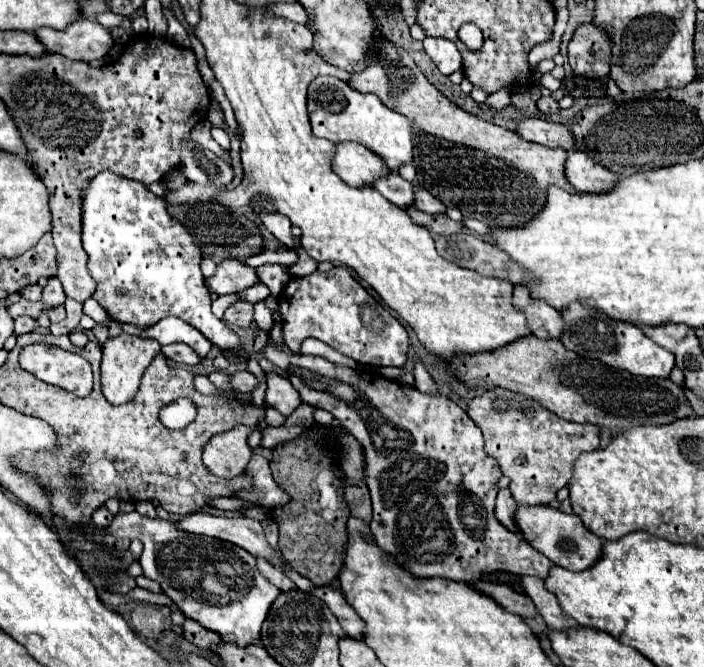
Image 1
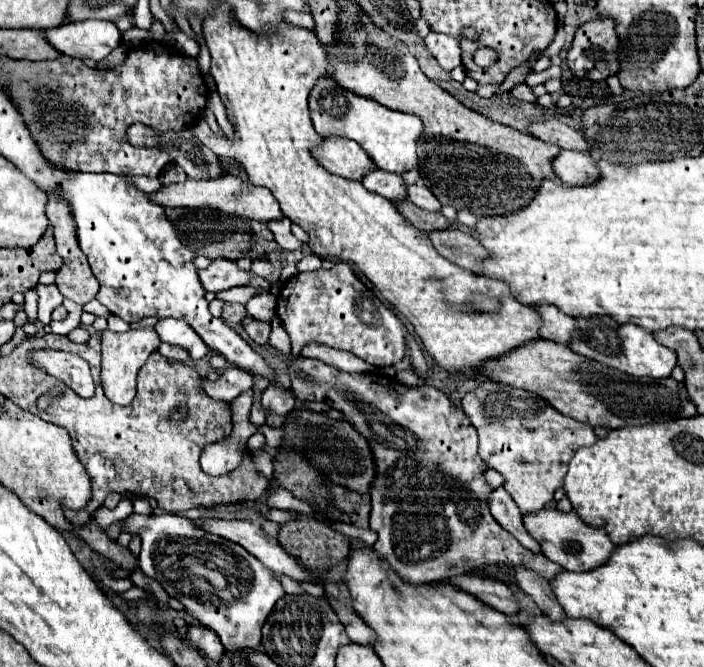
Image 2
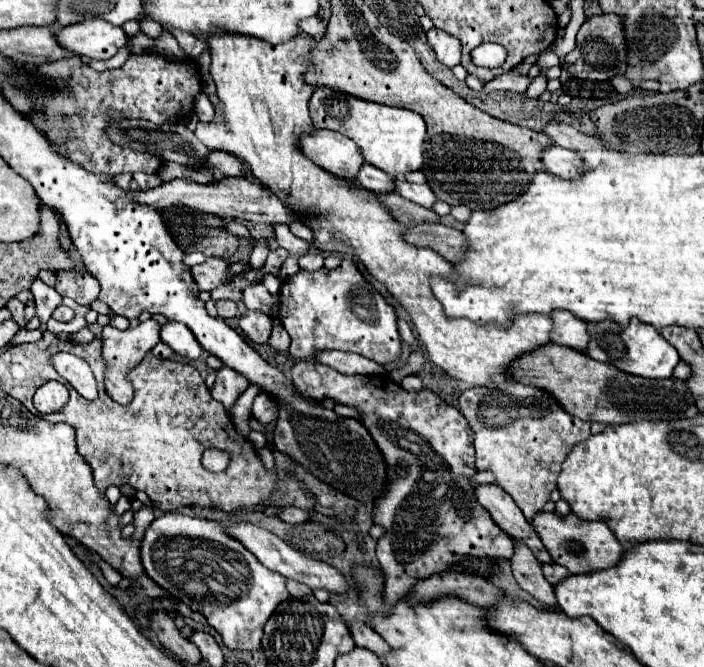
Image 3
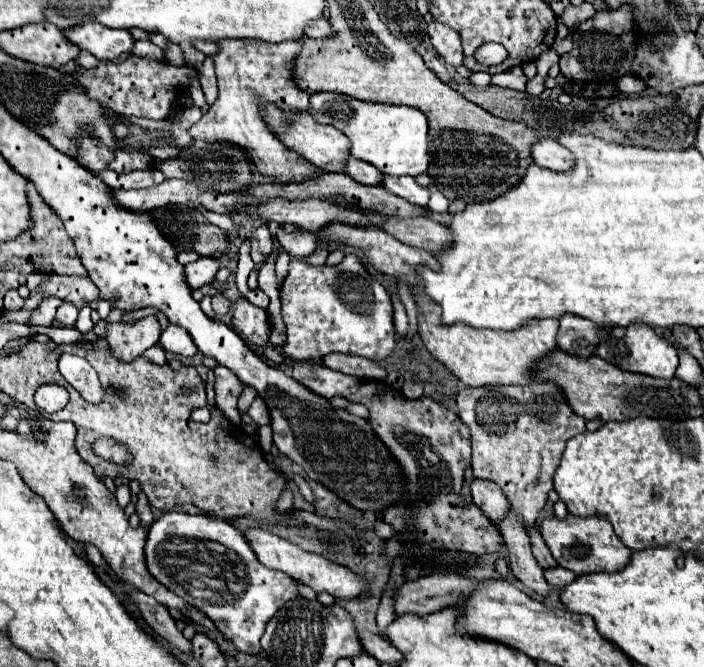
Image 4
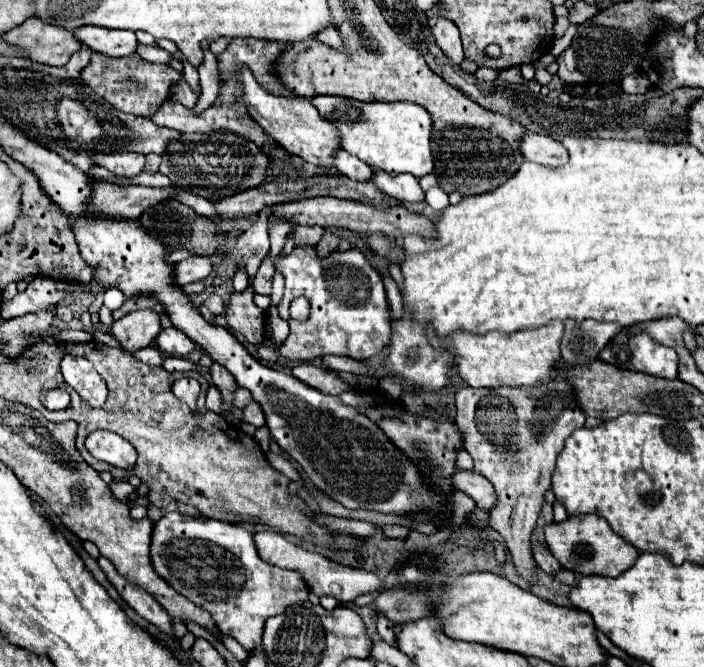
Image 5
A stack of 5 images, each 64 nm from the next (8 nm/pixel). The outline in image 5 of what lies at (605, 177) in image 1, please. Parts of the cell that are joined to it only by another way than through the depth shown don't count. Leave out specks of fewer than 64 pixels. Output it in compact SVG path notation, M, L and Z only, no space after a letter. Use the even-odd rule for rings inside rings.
M526 132L520 138L520 152L526 160L536 164L546 164L546 166L560 166L568 160L566 148L560 142L542 134Z

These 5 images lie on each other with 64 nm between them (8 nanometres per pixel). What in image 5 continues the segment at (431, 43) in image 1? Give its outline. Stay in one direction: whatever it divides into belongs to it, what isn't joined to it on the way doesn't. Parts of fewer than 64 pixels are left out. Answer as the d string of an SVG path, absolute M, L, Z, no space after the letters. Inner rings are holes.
M430 16L428 26L432 28L432 34L434 34L438 46L442 48L442 52L450 60L460 64L464 58L464 52L462 52L462 42L460 42L456 24L452 24L448 18L442 18L442 16Z

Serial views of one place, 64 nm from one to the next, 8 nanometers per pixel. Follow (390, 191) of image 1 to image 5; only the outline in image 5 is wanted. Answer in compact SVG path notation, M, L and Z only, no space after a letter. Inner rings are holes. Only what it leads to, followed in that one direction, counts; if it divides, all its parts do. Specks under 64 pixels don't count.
M338 148L334 152L334 166L338 168L340 174L352 178L352 180L370 180L372 168L364 164L360 158L344 152L344 148Z

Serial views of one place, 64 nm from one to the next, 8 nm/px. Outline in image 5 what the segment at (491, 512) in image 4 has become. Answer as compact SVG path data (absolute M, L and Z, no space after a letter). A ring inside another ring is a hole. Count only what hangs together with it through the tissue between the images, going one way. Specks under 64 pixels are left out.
M458 468L452 474L452 484L456 490L466 492L484 510L490 510L496 502L492 484L488 480L484 480L484 476L478 476L478 472L474 472L474 470L460 470Z

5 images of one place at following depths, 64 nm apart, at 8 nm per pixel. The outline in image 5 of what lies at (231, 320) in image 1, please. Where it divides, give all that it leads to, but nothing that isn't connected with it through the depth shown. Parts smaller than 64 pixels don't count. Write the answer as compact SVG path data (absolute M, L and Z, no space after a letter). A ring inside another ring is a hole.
M210 294L208 296L208 300L204 302L204 306L212 312L212 314L224 314L224 306L226 306L226 298L222 298L222 296L218 296L218 294Z

